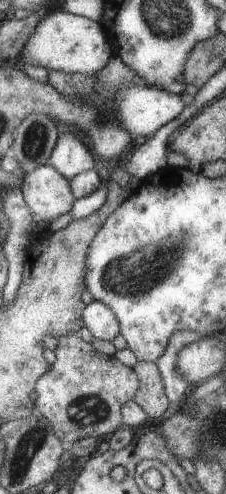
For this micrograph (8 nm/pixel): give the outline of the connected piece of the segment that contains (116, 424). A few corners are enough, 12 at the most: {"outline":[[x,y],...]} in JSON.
{"outline":[[78,334],[58,337],[38,415],[72,446],[122,426],[141,383]]}

